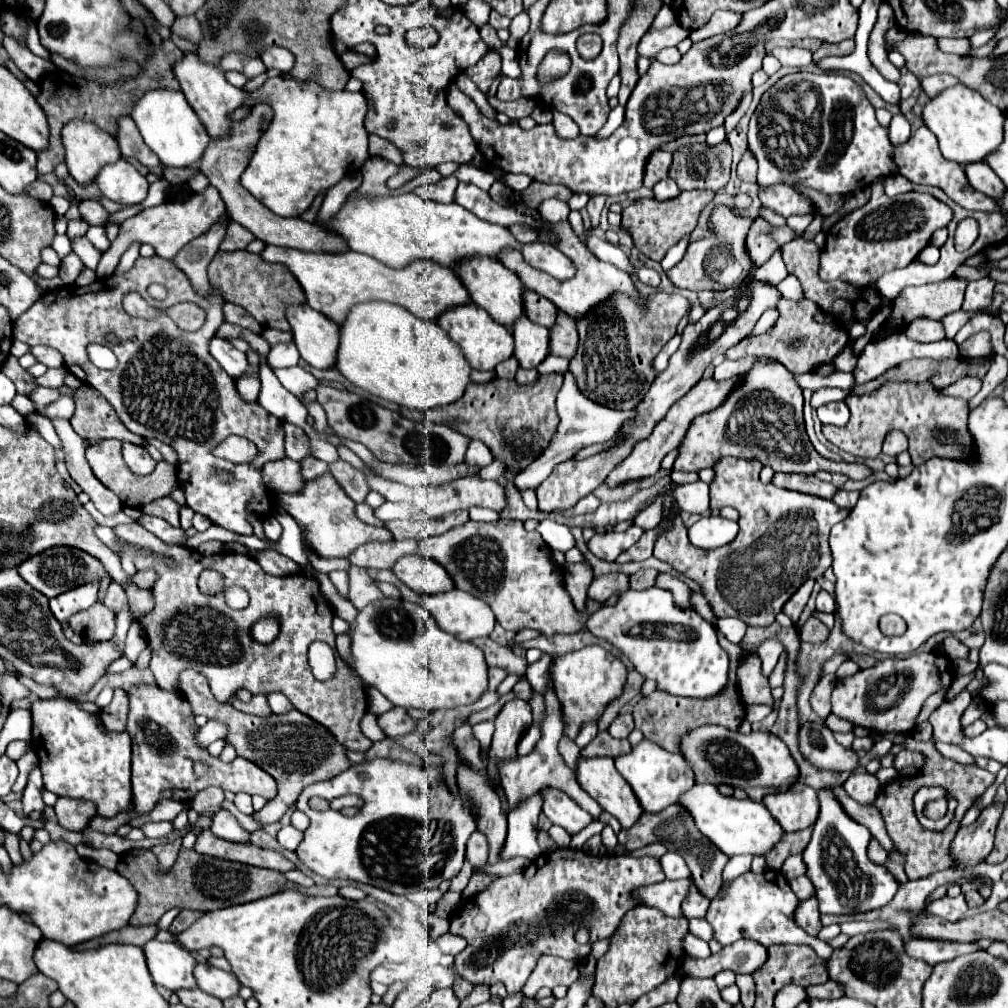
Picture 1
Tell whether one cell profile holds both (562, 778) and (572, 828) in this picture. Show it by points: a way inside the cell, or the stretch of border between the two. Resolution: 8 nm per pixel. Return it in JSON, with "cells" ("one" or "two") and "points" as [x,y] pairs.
{"cells":"two","points":[[540,793],[544,787],[558,788],[575,800],[583,810],[591,814],[594,820]]}

